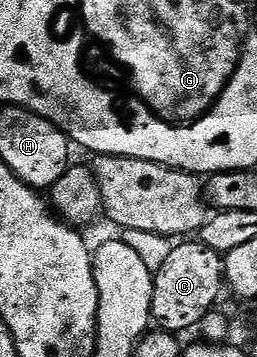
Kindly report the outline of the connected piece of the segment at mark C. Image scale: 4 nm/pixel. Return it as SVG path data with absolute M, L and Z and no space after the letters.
M199 241L177 242L173 246L170 257L166 257L166 261L154 272L152 284L154 285L152 318L159 330L181 333L180 331L188 331L191 327L199 328L206 316L219 304L216 302L220 299L220 290L225 290L224 256Z

